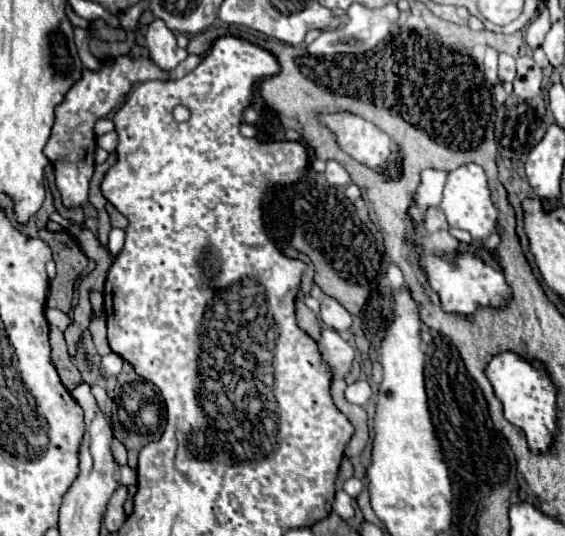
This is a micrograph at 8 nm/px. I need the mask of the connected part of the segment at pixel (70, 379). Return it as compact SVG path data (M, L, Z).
M51 328L51 350L53 350L53 364L57 368L57 374L63 382L63 386L67 390L73 390L79 382L81 382L81 372L75 368L75 364L71 362L69 358L69 352L67 352L67 344L65 344L65 338L63 338L63 332L59 328Z

